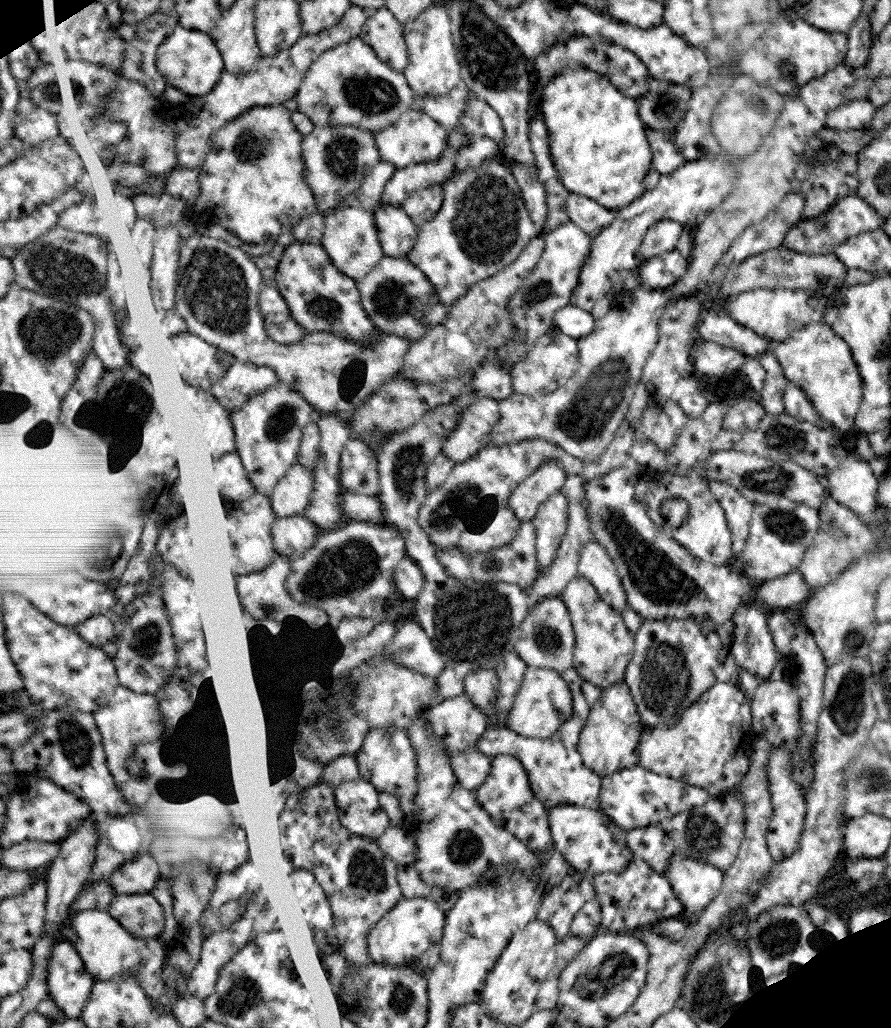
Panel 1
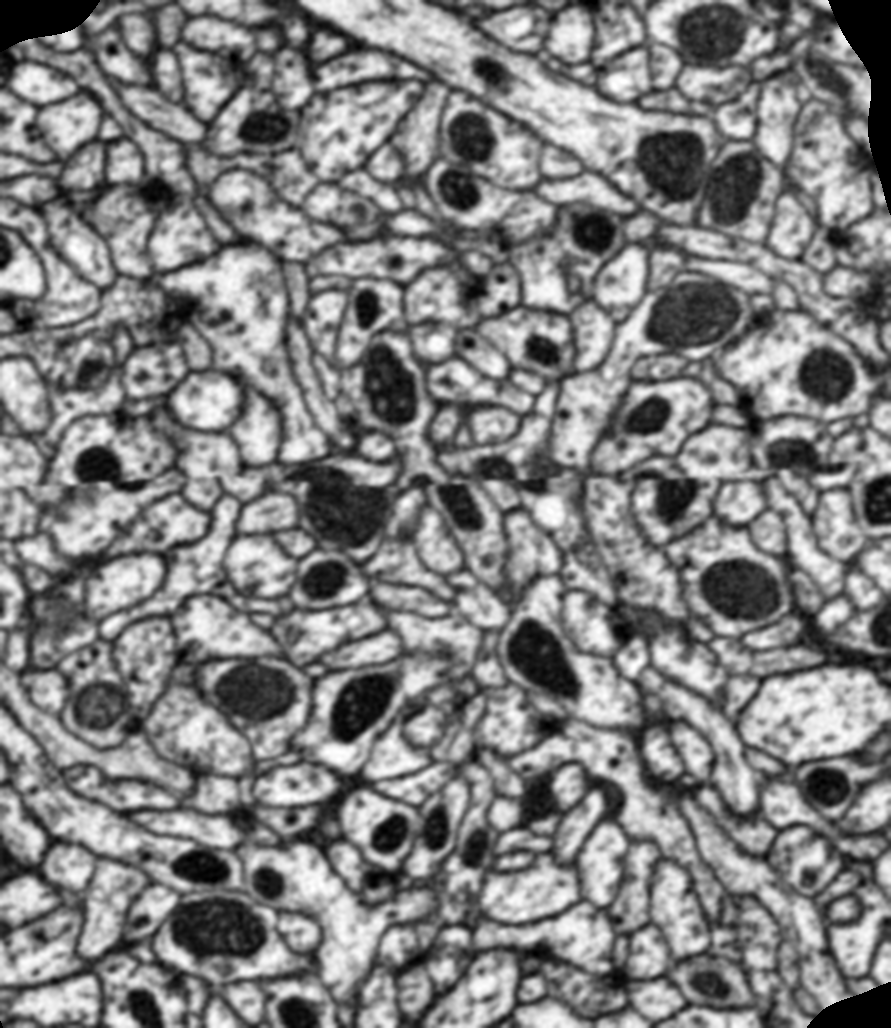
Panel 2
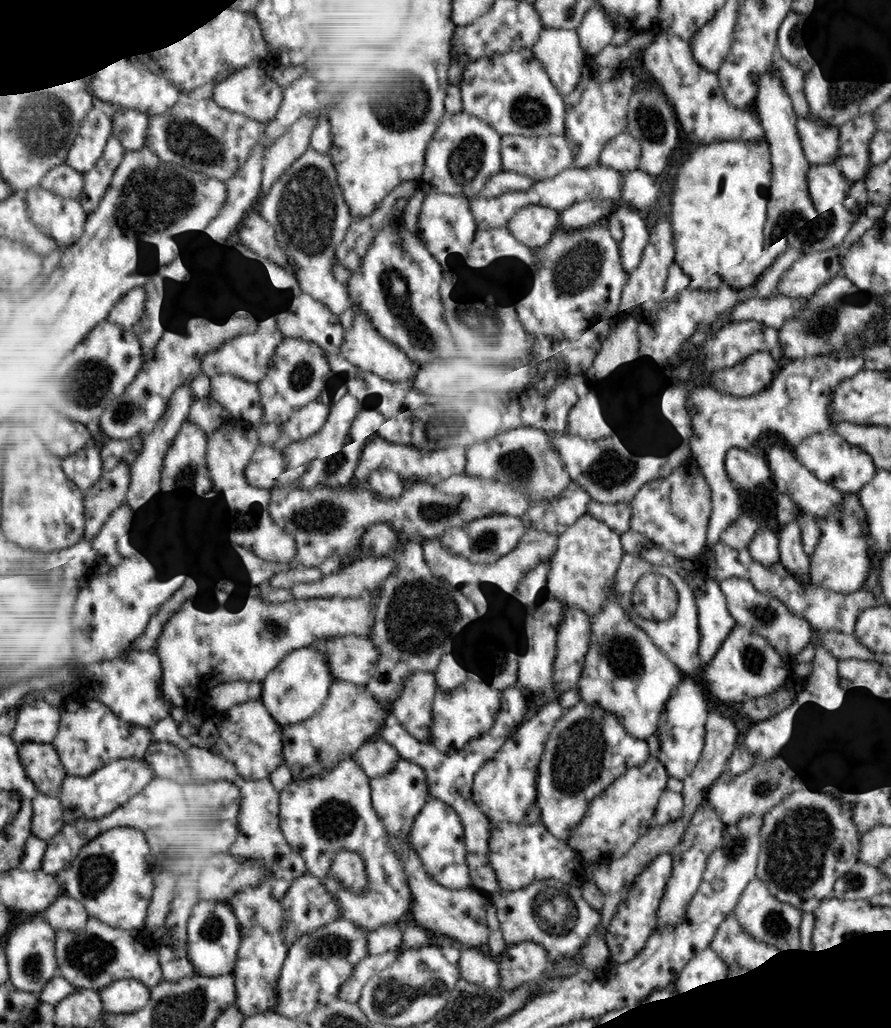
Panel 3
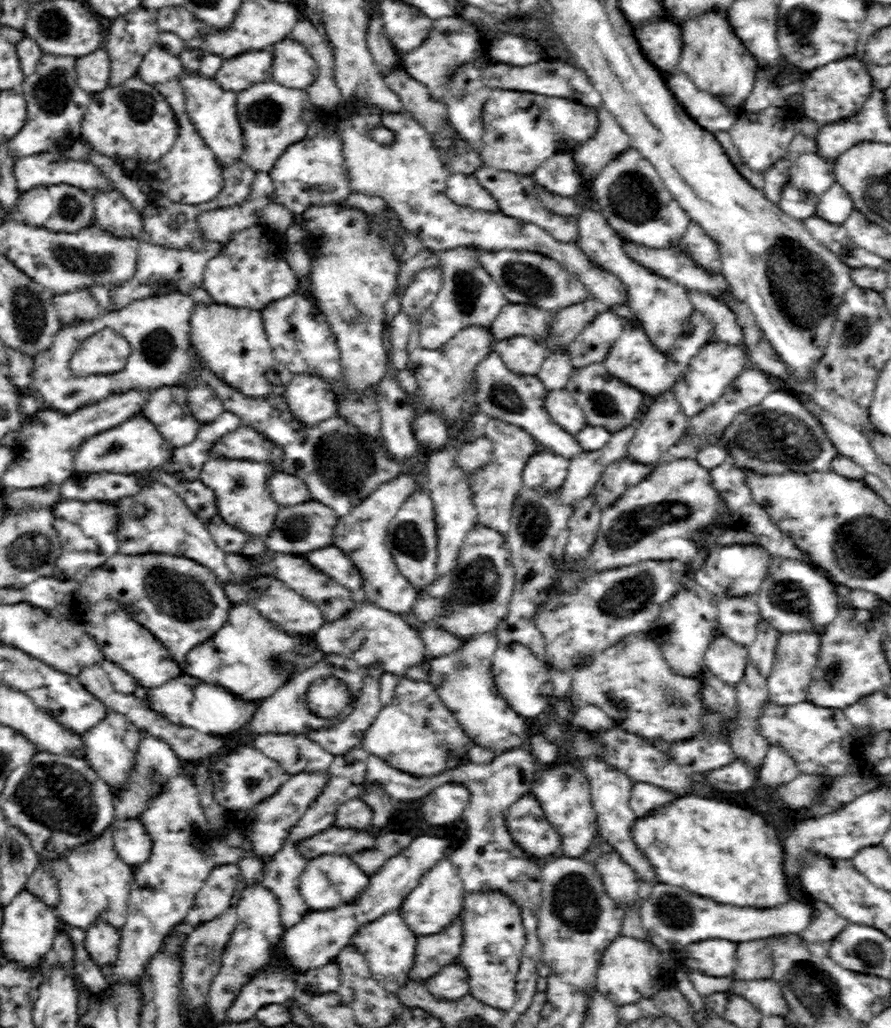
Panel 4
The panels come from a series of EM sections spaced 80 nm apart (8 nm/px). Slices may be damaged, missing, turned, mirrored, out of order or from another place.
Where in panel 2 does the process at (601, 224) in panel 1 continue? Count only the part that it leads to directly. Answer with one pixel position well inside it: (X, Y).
(739, 690)

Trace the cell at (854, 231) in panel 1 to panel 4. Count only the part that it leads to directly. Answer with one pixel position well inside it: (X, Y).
(493, 941)

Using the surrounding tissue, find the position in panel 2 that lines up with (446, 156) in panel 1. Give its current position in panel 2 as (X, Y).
(812, 559)

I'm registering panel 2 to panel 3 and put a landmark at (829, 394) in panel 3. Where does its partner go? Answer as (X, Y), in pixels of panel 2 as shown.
(665, 845)

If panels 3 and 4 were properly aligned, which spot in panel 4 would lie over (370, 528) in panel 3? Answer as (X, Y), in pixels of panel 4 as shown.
(440, 425)

